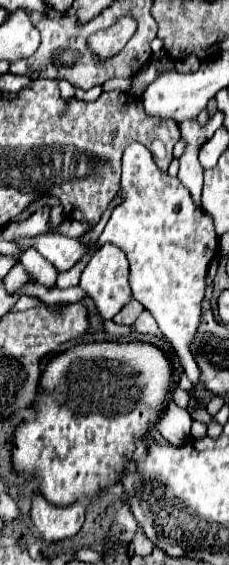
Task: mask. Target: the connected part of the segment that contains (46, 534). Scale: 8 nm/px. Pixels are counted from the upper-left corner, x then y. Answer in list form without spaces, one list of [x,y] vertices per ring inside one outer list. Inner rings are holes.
[[[39,492],[33,494],[31,520],[47,542],[57,542],[57,540],[75,536],[81,530],[83,516],[85,516],[83,502],[61,508],[61,506],[49,504]]]

